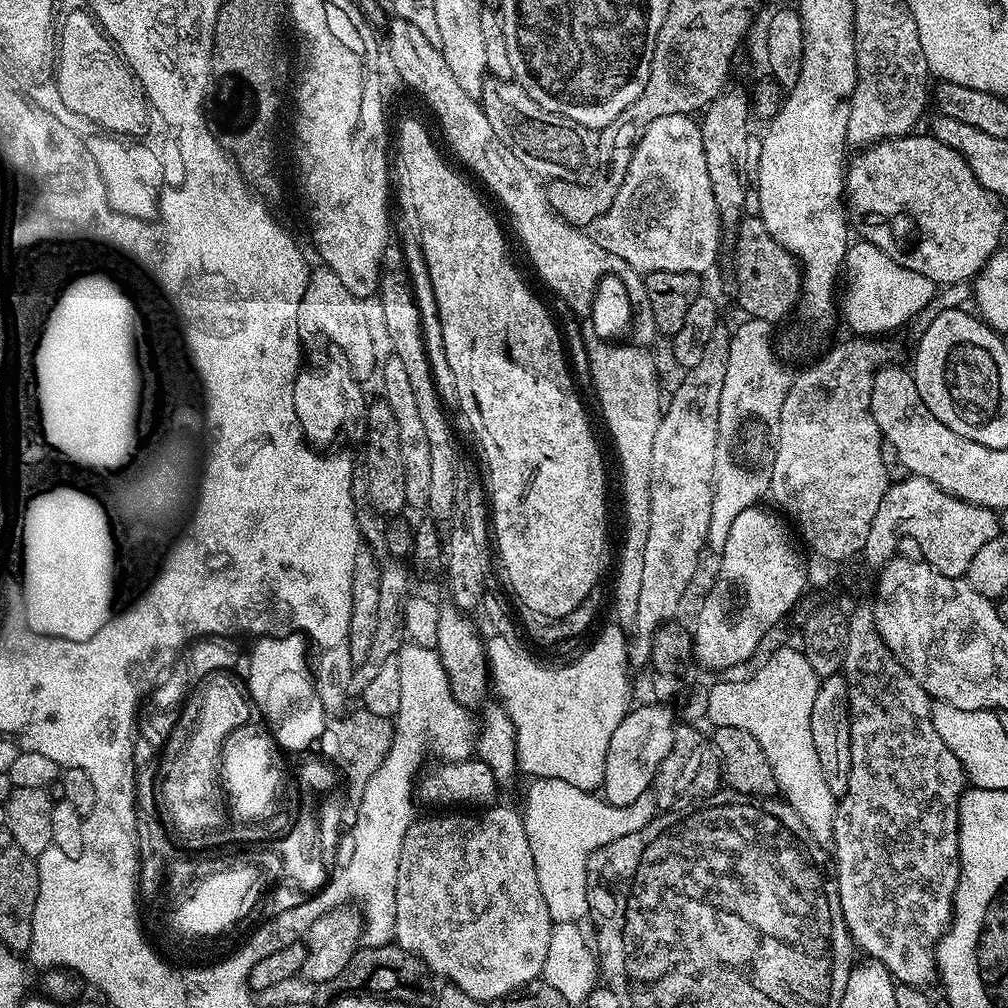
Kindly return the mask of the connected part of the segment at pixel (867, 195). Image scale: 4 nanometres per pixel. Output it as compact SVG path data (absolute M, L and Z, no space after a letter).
M931 134L916 135L882 140L857 151L860 153L847 161L844 199L851 227L859 239L878 246L878 250L894 258L894 262L930 278L937 286L971 281L979 276L984 263L1002 243L1004 212L1000 209L1001 201L974 178L974 170L960 152L938 142Z

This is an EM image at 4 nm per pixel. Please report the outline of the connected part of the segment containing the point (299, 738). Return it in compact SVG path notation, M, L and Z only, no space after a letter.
M289 633L257 637L248 658L248 680L246 676L246 687L252 703L259 710L263 723L278 747L287 753L317 743L328 725L325 701L311 675L303 671L308 660L307 639L303 633Z

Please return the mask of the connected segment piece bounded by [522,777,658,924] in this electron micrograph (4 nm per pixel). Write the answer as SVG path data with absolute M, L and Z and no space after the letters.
M542 777L533 779L528 793L524 796L524 829L530 842L530 854L534 854L534 870L538 874L538 886L542 886L542 898L546 898L546 910L557 924L574 924L589 915L588 910L588 859L594 850L611 840L626 838L638 830L647 829L658 813L655 795L651 791L643 792L634 798L630 806L614 806L601 798L595 791L586 791L572 786L560 778Z

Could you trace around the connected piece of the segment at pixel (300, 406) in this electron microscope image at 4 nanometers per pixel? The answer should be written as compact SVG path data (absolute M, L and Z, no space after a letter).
M327 350L328 352L316 352L312 356L312 365L305 367L299 374L298 378L294 382L294 410L298 414L298 422L300 423L300 429L304 431L304 439L313 446L324 446L320 444L332 444L340 435L344 436L356 436L359 437L366 428L366 399L360 393L361 385L358 383L355 376L353 376L350 366L344 361L344 355L341 352L335 350Z

